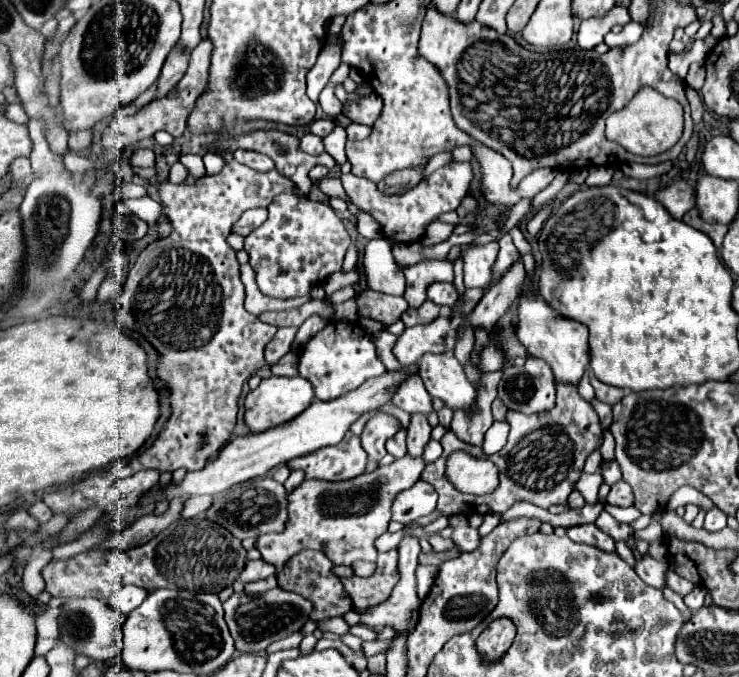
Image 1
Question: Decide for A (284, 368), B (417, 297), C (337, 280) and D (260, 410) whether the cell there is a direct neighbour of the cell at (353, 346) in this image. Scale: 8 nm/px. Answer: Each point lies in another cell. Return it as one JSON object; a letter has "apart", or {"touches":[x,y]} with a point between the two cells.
{"A":{"touches":[297,365]},"B":"apart","C":"apart","D":{"touches":[310,383]}}

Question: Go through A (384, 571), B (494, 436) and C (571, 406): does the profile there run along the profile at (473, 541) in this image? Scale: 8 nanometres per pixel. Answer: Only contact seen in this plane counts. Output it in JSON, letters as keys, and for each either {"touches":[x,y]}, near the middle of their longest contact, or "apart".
{"A":"apart","B":"apart","C":{"touches":[455,515]}}

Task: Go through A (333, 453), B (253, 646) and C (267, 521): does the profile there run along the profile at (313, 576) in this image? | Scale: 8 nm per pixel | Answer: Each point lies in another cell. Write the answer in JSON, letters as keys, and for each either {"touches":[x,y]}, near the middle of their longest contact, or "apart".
{"A":"apart","B":{"touches":[300,595]},"C":"apart"}

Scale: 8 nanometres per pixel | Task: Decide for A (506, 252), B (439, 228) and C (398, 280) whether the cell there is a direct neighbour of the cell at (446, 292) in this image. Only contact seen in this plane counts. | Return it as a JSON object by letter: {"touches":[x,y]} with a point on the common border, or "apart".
{"A":"apart","B":"apart","C":"apart"}

